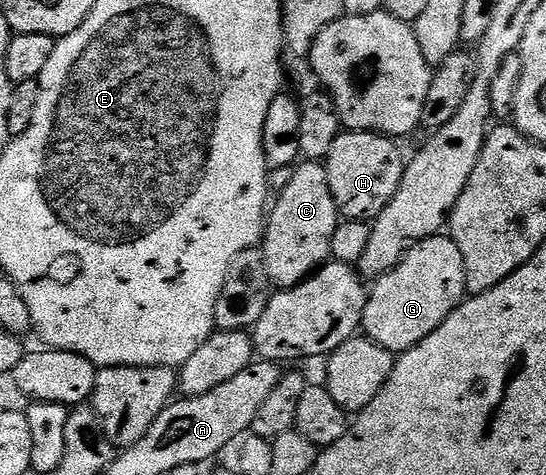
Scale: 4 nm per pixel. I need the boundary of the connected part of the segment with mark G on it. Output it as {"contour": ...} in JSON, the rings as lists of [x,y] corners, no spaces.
{"contour":[[[439,235],[412,246],[402,262],[369,286],[361,328],[389,353],[401,355],[416,347],[462,304],[466,292],[464,259],[449,236]]]}

